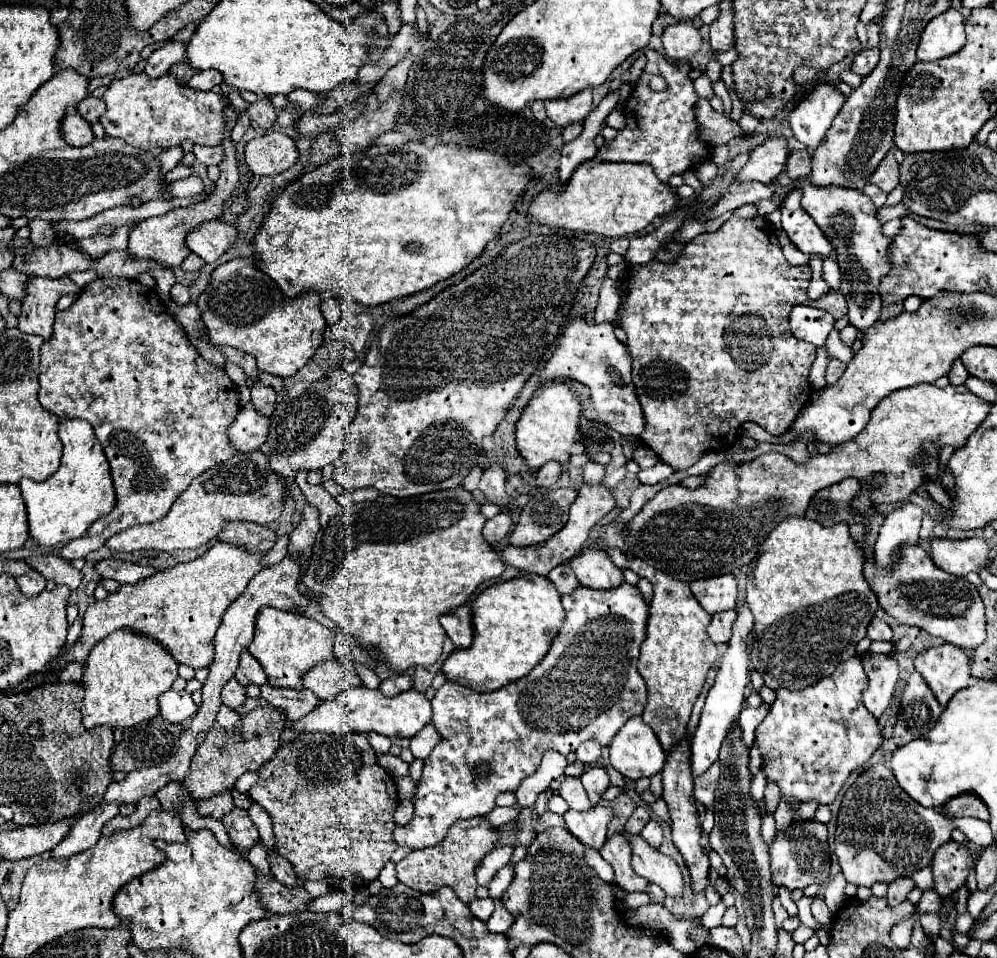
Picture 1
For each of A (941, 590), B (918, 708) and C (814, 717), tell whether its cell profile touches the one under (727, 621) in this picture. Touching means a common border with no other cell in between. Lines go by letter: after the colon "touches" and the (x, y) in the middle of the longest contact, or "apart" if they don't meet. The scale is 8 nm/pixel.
A: apart
B: apart
C: apart

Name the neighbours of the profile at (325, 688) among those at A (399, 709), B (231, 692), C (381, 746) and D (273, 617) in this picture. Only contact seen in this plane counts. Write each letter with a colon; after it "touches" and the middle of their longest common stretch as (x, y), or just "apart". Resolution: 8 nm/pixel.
A: touches (341, 692)
B: apart
C: apart
D: touches (313, 668)

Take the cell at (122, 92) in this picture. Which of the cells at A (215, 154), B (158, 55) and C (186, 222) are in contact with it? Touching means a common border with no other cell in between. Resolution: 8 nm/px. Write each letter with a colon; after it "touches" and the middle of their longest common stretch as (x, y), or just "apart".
A: touches (206, 145)
B: touches (155, 77)
C: touches (223, 118)

